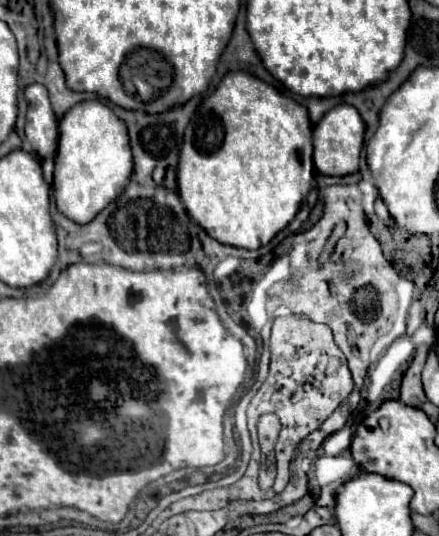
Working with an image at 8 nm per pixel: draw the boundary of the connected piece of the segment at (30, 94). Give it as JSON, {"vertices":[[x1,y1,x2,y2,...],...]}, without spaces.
{"vertices":[[31,84,25,90,25,98,29,102,25,136,31,142,33,152,39,154,39,158,51,158,57,152,59,130,47,88,43,84]]}

